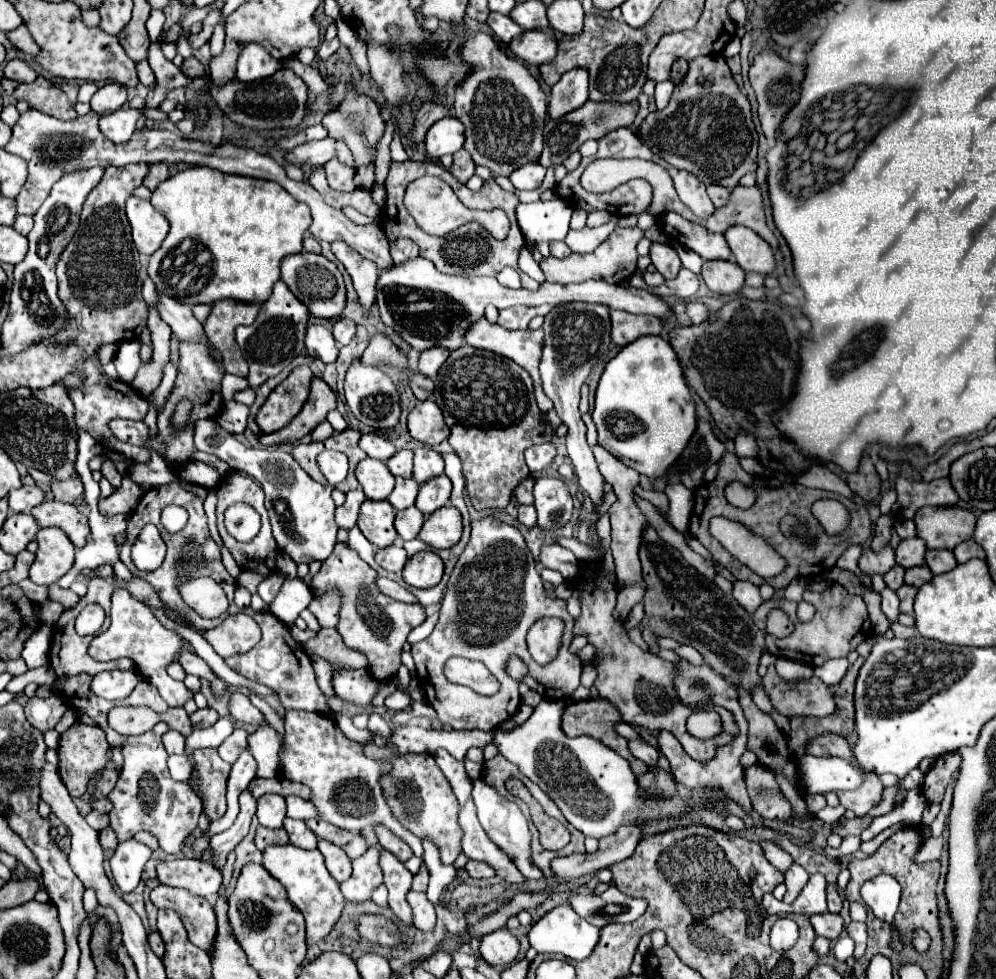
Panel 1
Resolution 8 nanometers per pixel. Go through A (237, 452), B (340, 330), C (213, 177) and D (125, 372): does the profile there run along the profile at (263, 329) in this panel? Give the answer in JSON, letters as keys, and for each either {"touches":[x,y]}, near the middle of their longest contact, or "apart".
{"A":"apart","B":"apart","C":{"touches":[271,292]},"D":"apart"}

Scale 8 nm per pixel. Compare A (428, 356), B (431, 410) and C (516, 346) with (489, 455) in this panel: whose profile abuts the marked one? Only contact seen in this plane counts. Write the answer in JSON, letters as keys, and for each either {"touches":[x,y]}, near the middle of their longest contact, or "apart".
{"A":{"touches":[442,364]},"B":{"touches":[442,415]},"C":{"touches":[518,365]}}

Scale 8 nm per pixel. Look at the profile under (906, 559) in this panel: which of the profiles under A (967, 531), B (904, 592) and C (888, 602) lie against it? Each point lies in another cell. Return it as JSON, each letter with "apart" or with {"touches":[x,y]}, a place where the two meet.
{"A":{"touches":[923,540]},"B":"apart","C":"apart"}

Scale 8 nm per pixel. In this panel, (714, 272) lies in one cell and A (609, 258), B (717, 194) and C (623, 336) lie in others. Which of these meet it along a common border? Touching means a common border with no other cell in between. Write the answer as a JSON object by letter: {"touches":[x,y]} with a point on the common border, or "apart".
{"A":"apart","B":"apart","C":"apart"}

